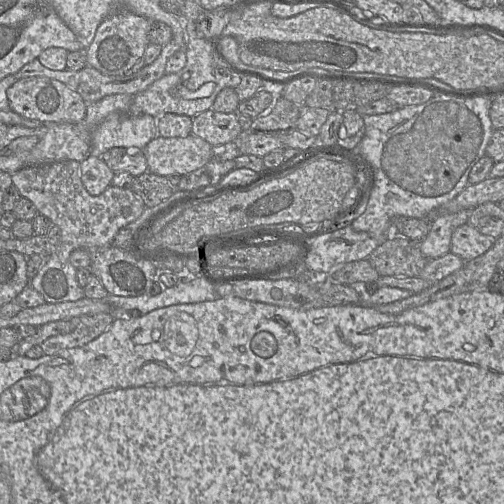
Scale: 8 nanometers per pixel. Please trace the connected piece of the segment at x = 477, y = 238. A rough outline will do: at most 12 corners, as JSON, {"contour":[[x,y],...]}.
{"contour":[[468,223],[452,234],[450,252],[464,261],[486,253],[495,240]]}

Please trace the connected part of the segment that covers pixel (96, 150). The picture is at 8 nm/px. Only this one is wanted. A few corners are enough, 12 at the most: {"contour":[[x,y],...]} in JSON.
{"contour":[[133,96],[86,105],[90,155],[142,150],[157,135],[153,116],[128,114]]}

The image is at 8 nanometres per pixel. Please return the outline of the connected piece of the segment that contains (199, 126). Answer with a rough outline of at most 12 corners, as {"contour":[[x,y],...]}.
{"contour":[[209,109],[191,133],[217,146],[243,135],[236,113]]}

